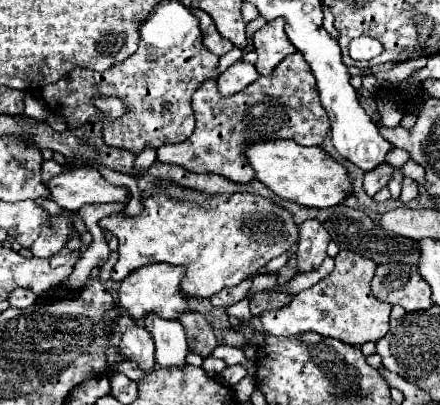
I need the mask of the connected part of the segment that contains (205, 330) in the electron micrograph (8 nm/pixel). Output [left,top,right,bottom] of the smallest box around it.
[179,311,215,357]

